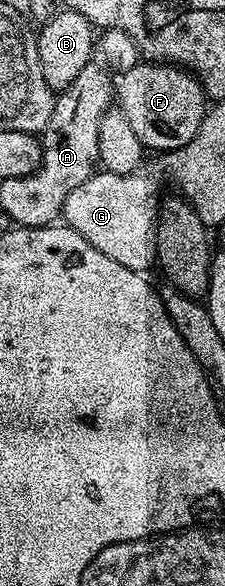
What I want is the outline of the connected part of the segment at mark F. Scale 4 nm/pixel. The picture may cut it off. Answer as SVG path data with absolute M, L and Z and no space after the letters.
M138 62L131 70L120 73L115 84L116 107L121 108L123 114L127 114L131 127L135 129L135 135L139 137L142 146L146 149L157 148L153 150L158 153L174 152L179 146L187 146L187 142L195 138L207 111L205 103L207 103L207 97L200 80L194 73L175 64Z

